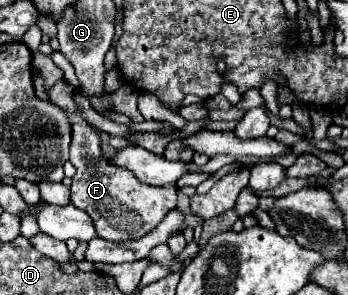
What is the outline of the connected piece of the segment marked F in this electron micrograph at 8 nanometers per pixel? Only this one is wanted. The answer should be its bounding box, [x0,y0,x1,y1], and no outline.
[48,80,176,242]

